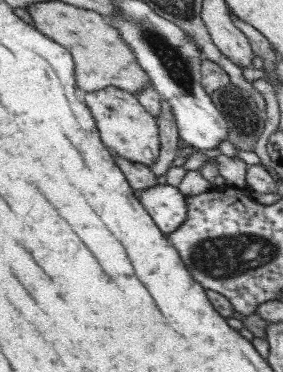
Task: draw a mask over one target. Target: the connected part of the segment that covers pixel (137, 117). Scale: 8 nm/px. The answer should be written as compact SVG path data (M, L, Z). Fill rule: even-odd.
M106 86L95 92L86 93L84 103L92 120L98 137L104 146L118 157L132 163L150 167L158 157L158 126L150 115L135 99L135 96L114 86Z

